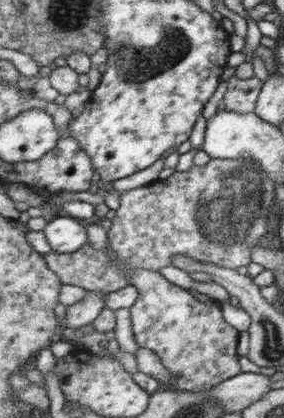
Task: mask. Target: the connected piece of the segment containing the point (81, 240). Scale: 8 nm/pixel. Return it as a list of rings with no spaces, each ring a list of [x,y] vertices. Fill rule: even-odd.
[[[69,214],[47,220],[43,231],[50,248],[57,253],[75,253],[90,242],[87,226]]]

